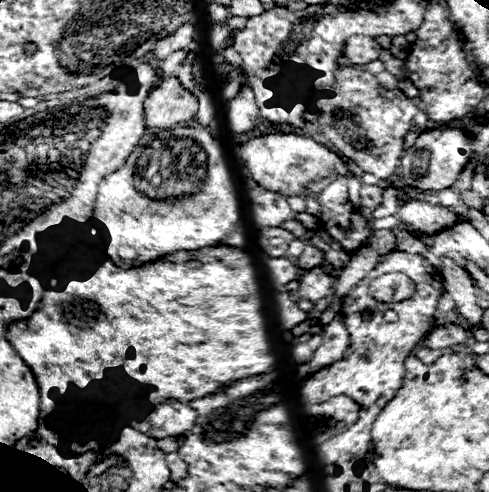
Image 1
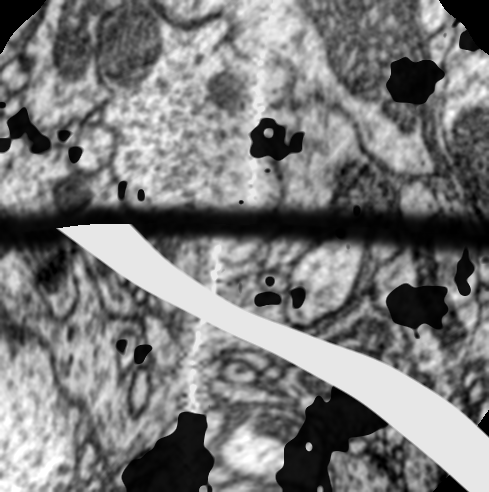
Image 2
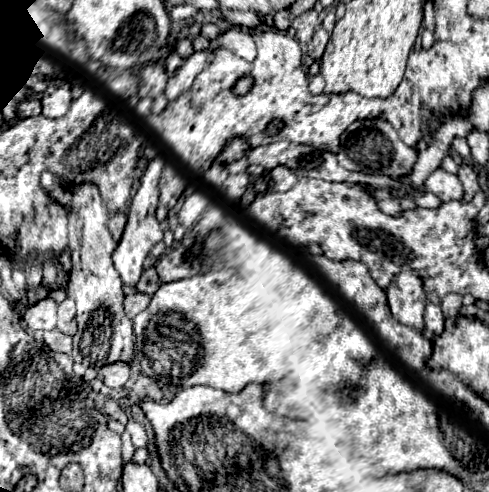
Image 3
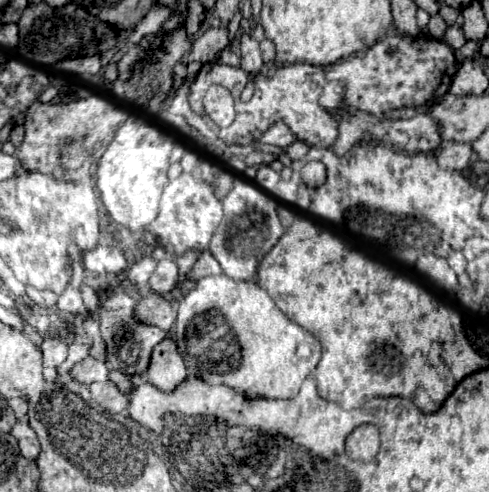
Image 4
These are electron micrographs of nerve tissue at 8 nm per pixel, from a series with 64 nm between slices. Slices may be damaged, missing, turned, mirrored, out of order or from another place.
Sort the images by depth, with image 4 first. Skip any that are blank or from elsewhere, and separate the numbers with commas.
4, 1, 2, 3

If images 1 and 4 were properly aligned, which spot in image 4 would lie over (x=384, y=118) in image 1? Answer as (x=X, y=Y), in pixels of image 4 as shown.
(x=58, y=126)

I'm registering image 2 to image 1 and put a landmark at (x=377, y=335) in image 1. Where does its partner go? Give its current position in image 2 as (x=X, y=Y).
(x=109, y=358)

